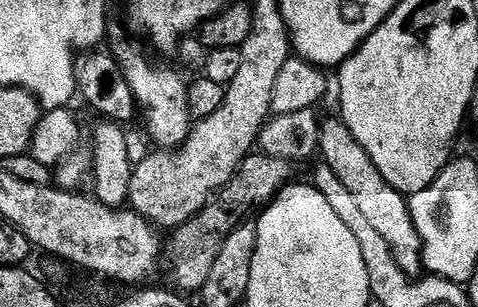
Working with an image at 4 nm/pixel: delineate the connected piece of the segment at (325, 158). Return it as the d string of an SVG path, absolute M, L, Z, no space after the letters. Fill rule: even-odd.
M333 115L320 122L317 130L317 148L320 160L327 167L331 167L331 171L335 171L339 183L347 187L347 192L355 199L355 204L361 208L373 230L383 239L383 243L387 243L395 263L399 263L399 271L403 271L408 277L420 278L423 273L421 240L419 231L411 219L406 194L391 187L391 183L387 183L387 179L379 175L379 167L371 163L371 155L367 155L367 151L359 147L359 139L351 135L347 123L341 120L340 116Z

